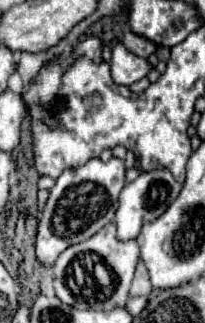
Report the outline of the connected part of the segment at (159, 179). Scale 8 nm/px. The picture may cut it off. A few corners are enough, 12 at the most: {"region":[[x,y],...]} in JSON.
{"region":[[168,169],[142,173],[120,193],[120,241],[136,239],[182,187]]}

